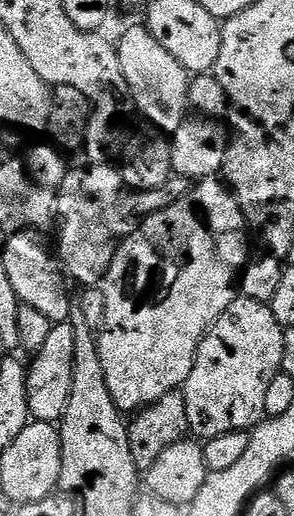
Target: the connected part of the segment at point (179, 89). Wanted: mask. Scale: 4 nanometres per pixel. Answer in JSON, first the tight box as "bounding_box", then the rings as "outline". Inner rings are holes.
{"bounding_box":[116,23,191,135],"outline":[[[137,23],[116,42],[119,55],[119,67],[123,67],[123,79],[127,79],[129,94],[133,97],[136,112],[141,113],[154,125],[154,130],[165,135],[179,131],[179,127],[187,120],[189,108],[189,83],[191,74],[167,51],[167,47],[159,44],[159,39],[151,35],[144,24]]]}

